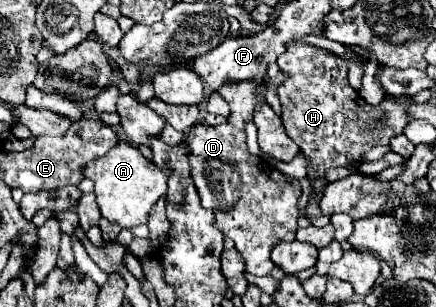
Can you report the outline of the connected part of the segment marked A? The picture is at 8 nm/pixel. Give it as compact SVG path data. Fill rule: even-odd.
M122 140L106 156L88 162L84 166L84 176L94 180L96 202L102 216L122 228L136 228L138 224L148 224L150 212L156 206L158 198L166 196L168 178L172 172L156 166L152 160L144 158L138 148Z

